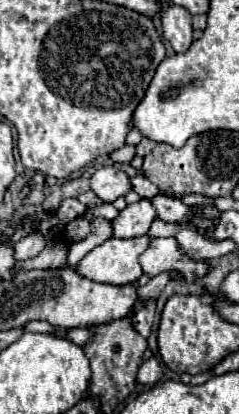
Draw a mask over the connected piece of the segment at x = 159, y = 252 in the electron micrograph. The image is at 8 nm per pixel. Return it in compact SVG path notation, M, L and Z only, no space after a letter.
M176 237L152 239L150 247L140 255L140 265L148 277L156 277L160 273L176 273L190 281L196 281L210 271L210 265L206 261L186 255L180 249Z

